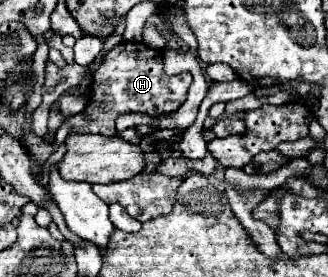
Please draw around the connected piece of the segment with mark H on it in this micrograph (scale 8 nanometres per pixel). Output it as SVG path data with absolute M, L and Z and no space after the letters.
M120 42L104 56L104 62L92 78L92 96L86 104L90 120L76 114L70 116L68 122L74 124L74 133L114 136L116 118L120 114L140 112L148 116L164 116L176 112L186 100L190 82L192 74L188 72L178 76L164 74L164 58L160 50L154 50L144 42Z

